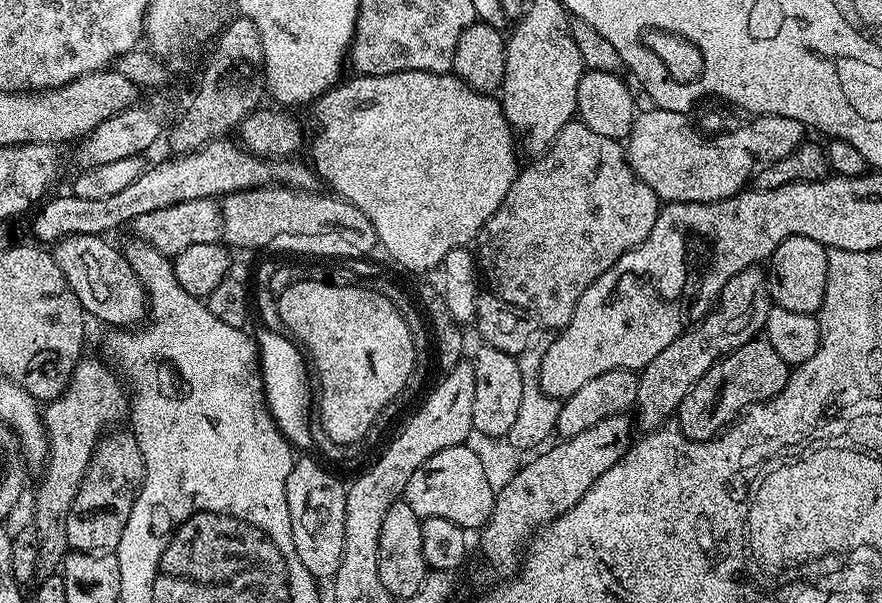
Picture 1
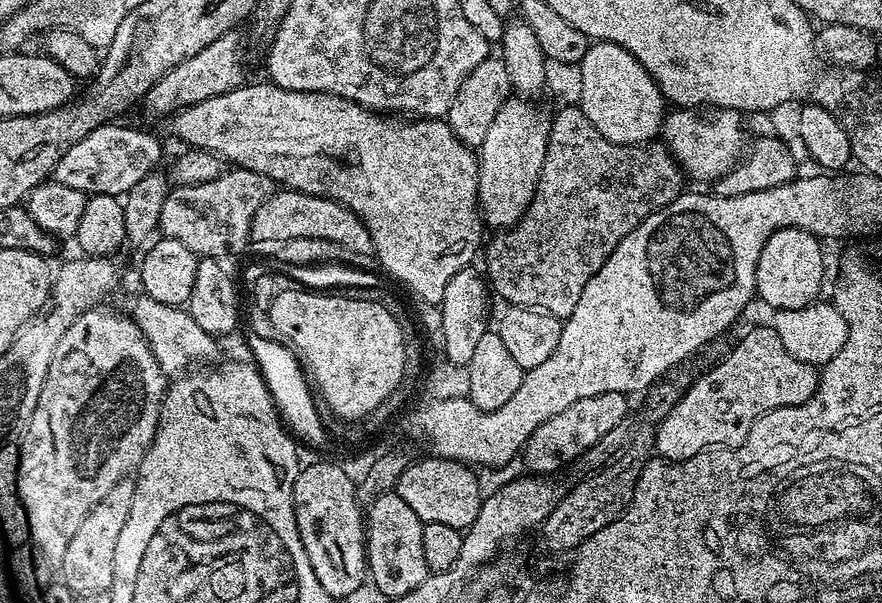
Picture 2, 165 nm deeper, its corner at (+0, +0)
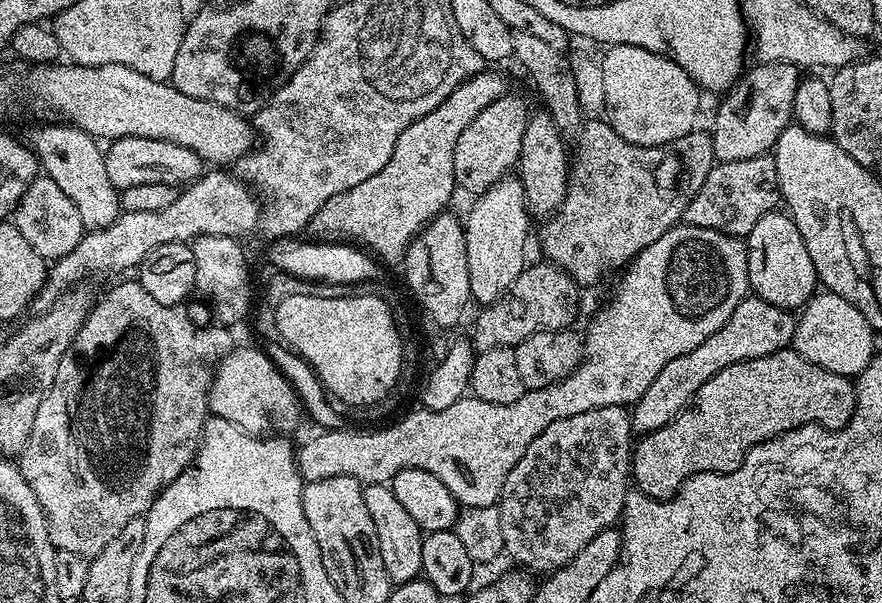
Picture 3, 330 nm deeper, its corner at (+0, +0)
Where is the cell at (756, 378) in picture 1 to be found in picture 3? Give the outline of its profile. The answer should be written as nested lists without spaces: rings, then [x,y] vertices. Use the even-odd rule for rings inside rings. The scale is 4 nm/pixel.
[[[791,347],[766,354],[762,358],[750,358],[718,370],[702,390],[693,398],[686,410],[678,413],[658,430],[641,435],[632,449],[631,479],[645,497],[668,500],[676,491],[699,472],[733,472],[740,468],[744,454],[756,444],[772,440],[783,432],[801,428],[807,424],[821,424],[823,428],[845,428],[856,409],[856,386],[849,377],[822,370],[814,362],[806,362]]]

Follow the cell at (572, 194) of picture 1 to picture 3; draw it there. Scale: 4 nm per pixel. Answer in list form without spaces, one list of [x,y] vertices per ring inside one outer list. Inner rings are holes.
[[[600,118],[600,120],[585,119],[580,125],[580,131],[575,137],[576,152],[574,148],[574,155],[570,160],[570,167],[568,170],[568,195],[564,197],[564,201],[560,204],[559,212],[555,213],[547,221],[548,224],[540,232],[540,244],[544,247],[544,252],[549,261],[563,268],[565,272],[569,272],[577,284],[587,286],[587,284],[596,284],[604,275],[607,274],[611,268],[617,270],[623,269],[635,256],[638,255],[646,246],[650,246],[650,242],[656,242],[662,234],[666,234],[666,230],[670,230],[674,225],[681,223],[684,211],[687,209],[687,204],[691,202],[692,196],[699,190],[706,179],[706,174],[710,173],[714,163],[712,154],[712,138],[707,131],[693,130],[690,134],[686,134],[682,138],[678,138],[669,144],[662,146],[638,146],[626,142],[620,135],[612,129],[612,125],[608,123],[607,119]]]

